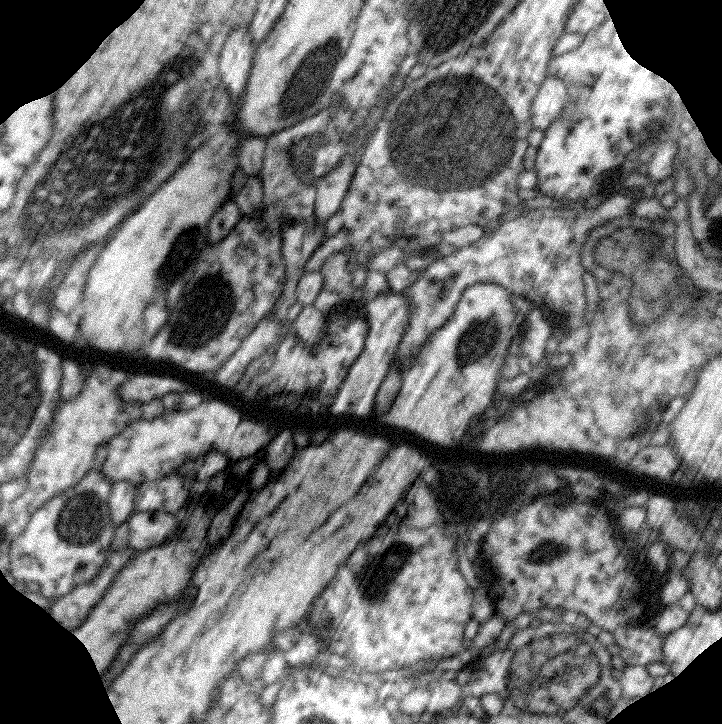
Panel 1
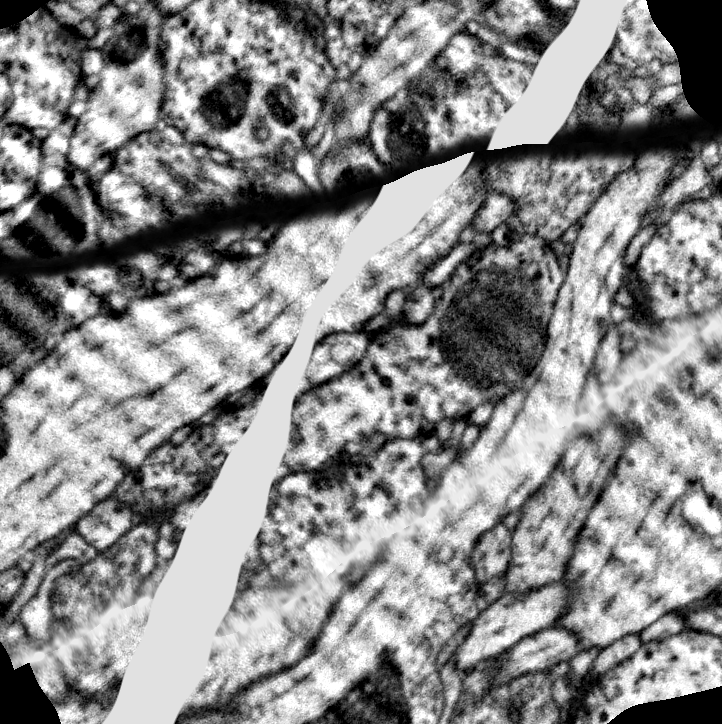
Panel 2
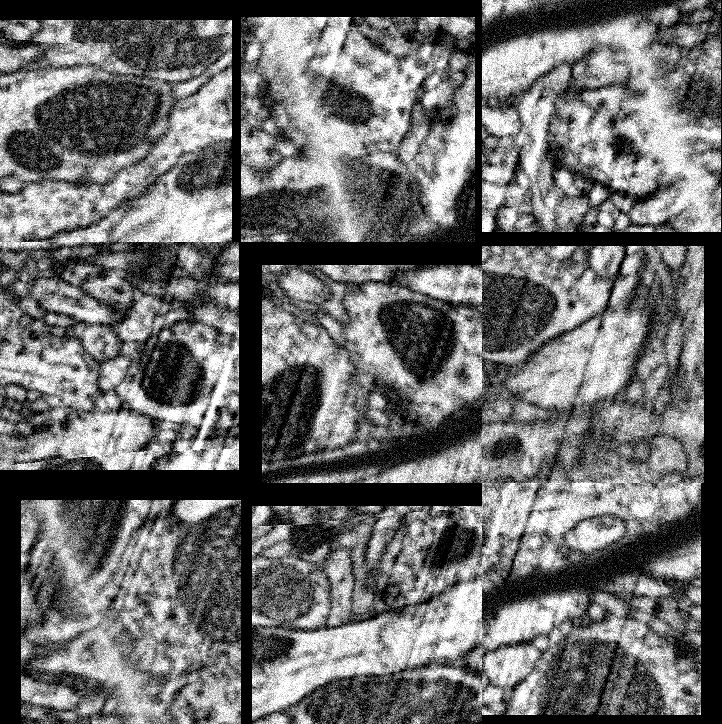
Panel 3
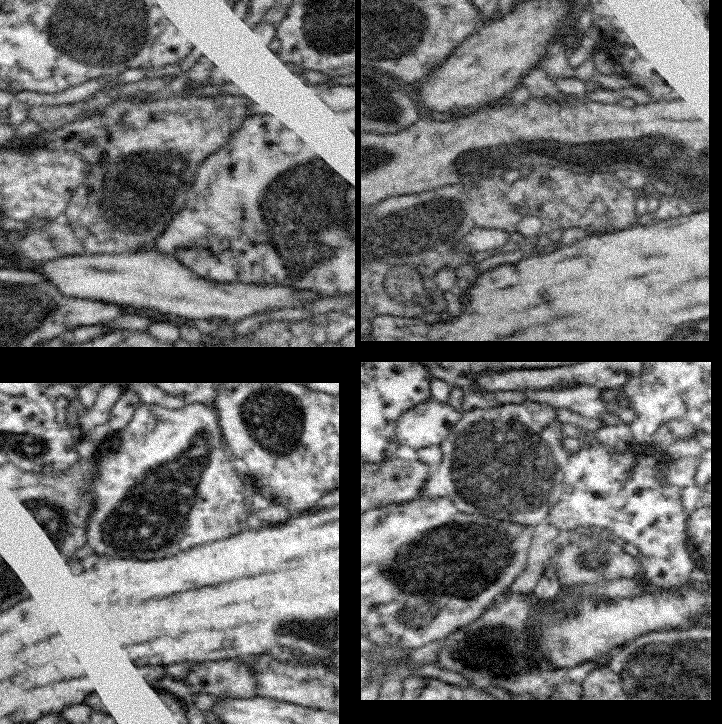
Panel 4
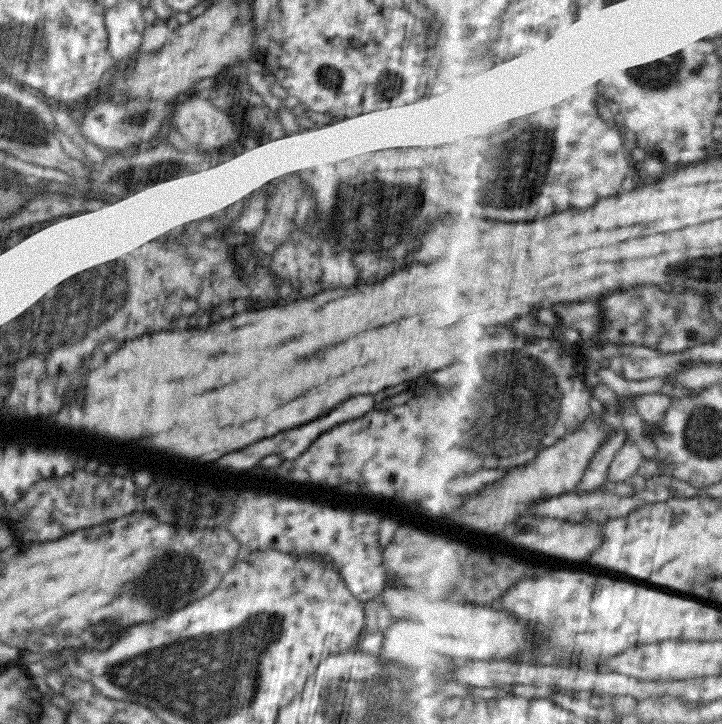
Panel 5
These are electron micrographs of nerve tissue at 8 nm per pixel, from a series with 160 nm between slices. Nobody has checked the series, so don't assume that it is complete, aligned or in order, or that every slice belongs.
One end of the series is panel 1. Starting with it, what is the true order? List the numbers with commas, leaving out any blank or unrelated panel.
1, 3, 4, 5, 2

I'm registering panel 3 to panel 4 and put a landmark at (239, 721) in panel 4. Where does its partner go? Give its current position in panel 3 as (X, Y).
(91, 313)

